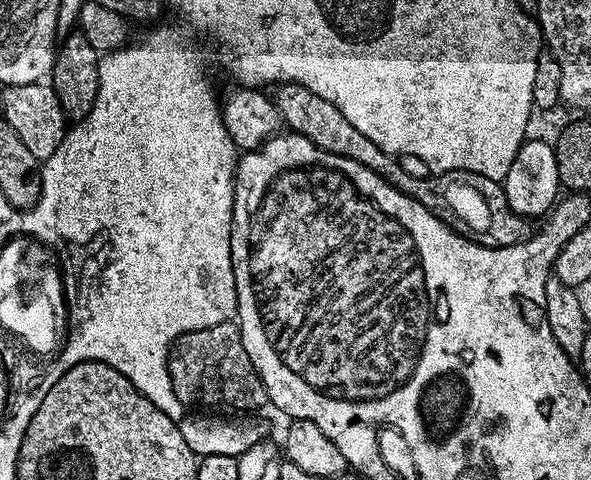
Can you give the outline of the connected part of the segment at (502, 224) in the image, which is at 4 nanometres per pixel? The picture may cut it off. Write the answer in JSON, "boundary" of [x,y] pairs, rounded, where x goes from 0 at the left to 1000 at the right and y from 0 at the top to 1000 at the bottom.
{"boundary":[[[474,171],[465,177],[465,183],[467,194],[459,194],[457,204],[467,215],[469,229],[474,231],[475,252],[492,273],[508,283],[516,283],[519,292],[531,296],[531,304],[538,304],[558,321],[572,321],[587,333],[613,338],[613,346],[633,354],[633,363],[640,363],[648,375],[660,379],[673,396],[680,396],[680,404],[699,408],[702,417],[714,421],[714,429],[721,429],[721,438],[728,438],[728,446],[739,450],[756,475],[766,475],[777,492],[787,492],[800,508],[814,508],[824,517],[861,517],[893,498],[897,490],[895,460],[888,452],[878,450],[870,438],[863,438],[863,421],[856,421],[853,388],[846,375],[831,375],[816,363],[802,363],[800,358],[748,358],[729,363],[712,375],[694,371],[675,346],[672,327],[658,325],[645,308],[633,304],[633,296],[626,296],[626,288],[619,288],[619,279],[611,279],[579,240],[579,229],[572,229],[572,221],[560,219],[548,204],[538,204],[538,196],[518,188],[518,179],[509,175]]]}

